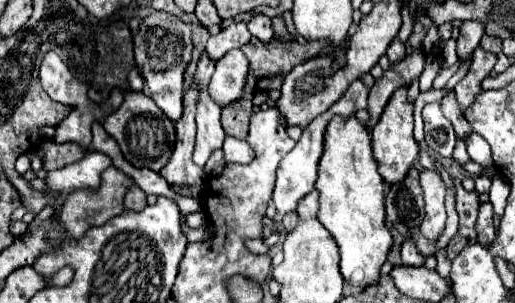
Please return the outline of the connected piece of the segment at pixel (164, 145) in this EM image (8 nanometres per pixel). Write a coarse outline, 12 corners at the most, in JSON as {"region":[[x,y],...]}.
{"region":[[128,90],[104,128],[136,168],[160,172],[172,122]]}

